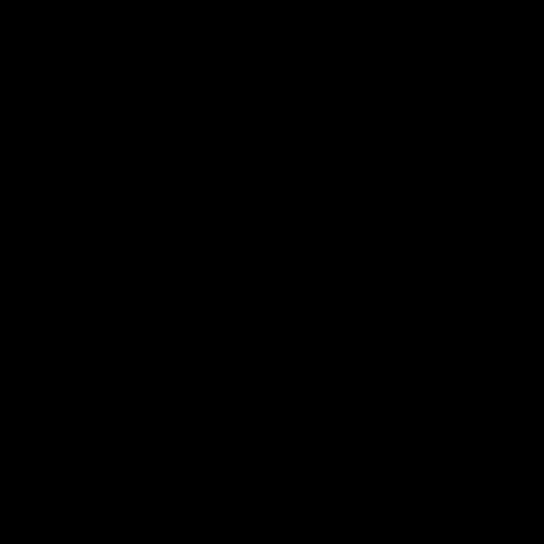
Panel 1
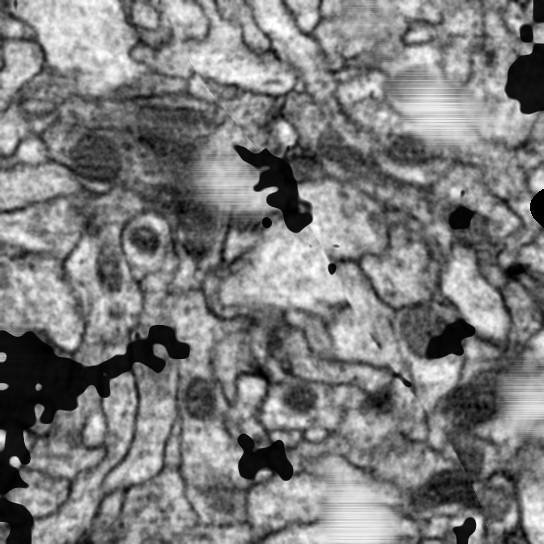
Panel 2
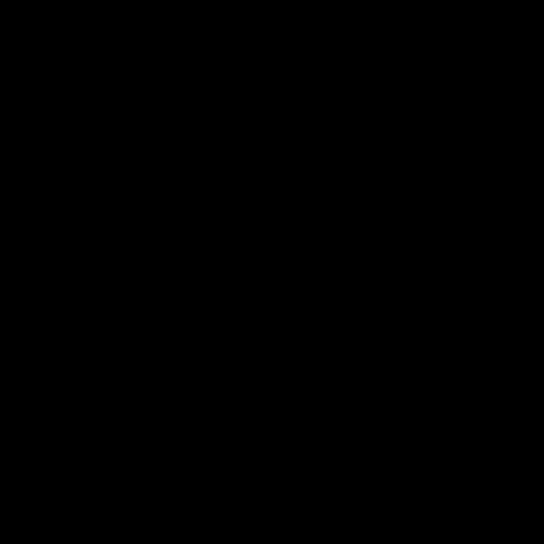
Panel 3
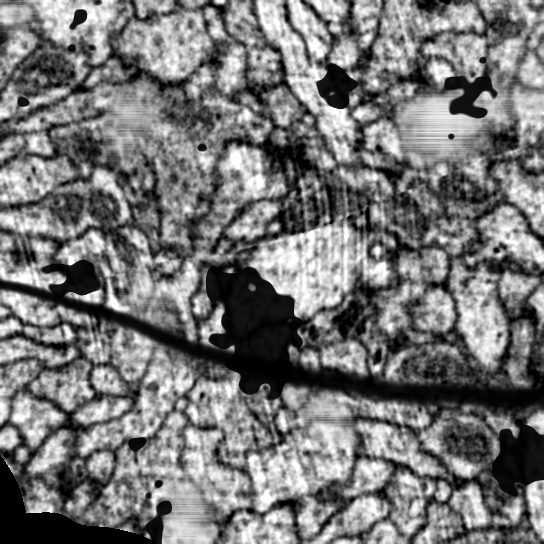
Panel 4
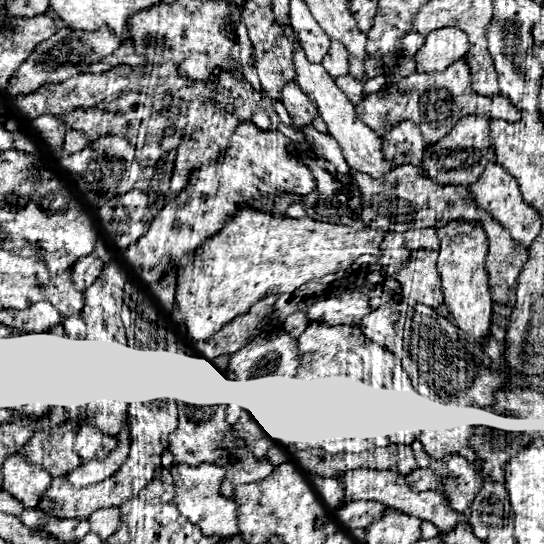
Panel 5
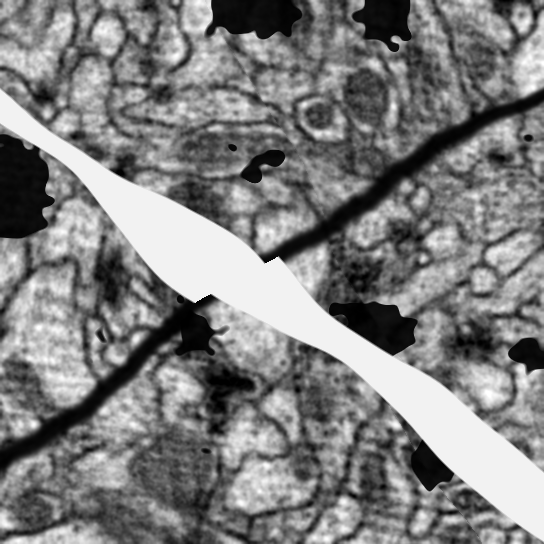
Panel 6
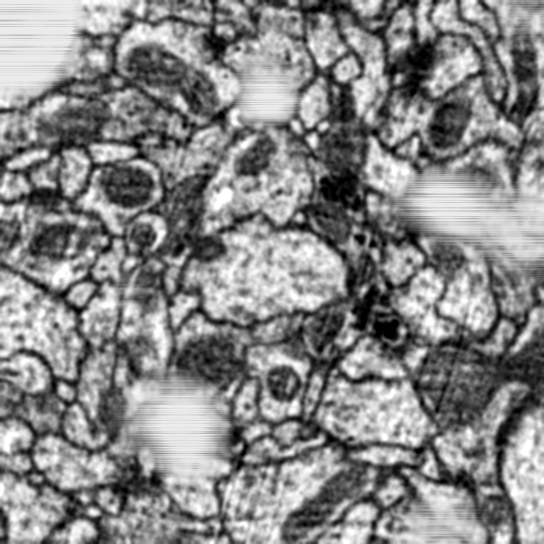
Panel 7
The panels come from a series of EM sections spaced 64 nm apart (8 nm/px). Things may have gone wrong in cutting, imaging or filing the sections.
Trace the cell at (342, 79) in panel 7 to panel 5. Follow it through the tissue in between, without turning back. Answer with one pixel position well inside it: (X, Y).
(337, 62)

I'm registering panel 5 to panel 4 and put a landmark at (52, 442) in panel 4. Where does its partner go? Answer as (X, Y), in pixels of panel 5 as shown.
(48, 507)

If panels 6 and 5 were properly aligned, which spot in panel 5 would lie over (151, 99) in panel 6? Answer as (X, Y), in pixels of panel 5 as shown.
(91, 431)

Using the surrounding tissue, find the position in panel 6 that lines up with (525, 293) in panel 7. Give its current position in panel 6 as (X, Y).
(276, 543)

